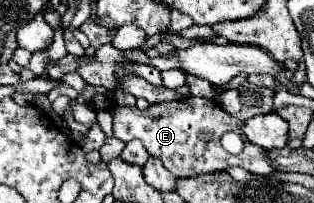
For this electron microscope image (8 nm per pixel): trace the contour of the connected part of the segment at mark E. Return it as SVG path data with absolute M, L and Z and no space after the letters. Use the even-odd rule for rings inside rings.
M189 96L187 100L151 104L147 110L139 110L135 106L129 108L129 106L111 104L107 108L107 112L111 112L111 116L113 116L113 134L119 140L129 142L133 138L139 138L143 142L143 146L147 148L147 152L151 156L159 158L165 164L165 168L179 178L219 172L229 166L241 166L241 168L249 170L251 174L271 174L273 172L273 166L269 164L269 160L265 156L265 150L255 148L255 144L251 144L251 142L245 142L245 150L237 156L223 150L221 136L229 130L243 134L243 130L241 130L243 122L235 120L231 114L223 112L223 108L219 108L219 104L209 102L205 98Z

